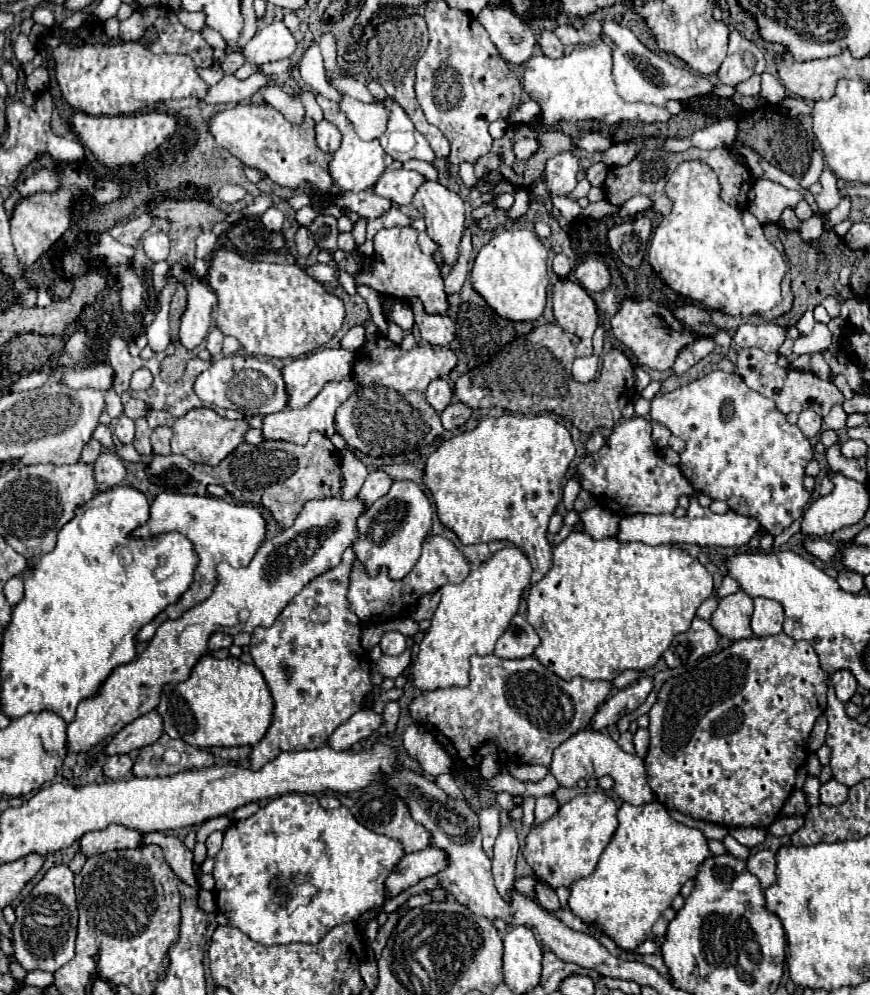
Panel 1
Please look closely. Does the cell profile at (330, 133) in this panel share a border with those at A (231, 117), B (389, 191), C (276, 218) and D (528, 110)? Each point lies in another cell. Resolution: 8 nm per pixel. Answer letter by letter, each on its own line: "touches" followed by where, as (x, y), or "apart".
A: touches (316, 142)
B: apart
C: apart
D: apart

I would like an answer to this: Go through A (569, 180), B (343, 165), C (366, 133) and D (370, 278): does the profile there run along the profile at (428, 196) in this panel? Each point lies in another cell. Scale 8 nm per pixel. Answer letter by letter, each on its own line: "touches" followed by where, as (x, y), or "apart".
A: apart
B: apart
C: apart
D: touches (437, 262)

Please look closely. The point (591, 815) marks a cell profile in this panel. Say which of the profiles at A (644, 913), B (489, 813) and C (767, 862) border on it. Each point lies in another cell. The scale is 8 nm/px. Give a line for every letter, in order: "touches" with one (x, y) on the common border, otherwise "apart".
A: touches (602, 851)
B: apart
C: apart

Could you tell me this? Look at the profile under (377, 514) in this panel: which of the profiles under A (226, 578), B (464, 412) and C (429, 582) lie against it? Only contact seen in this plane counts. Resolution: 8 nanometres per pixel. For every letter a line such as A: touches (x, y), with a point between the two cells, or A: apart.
A: touches (358, 527)
B: apart
C: touches (387, 566)

